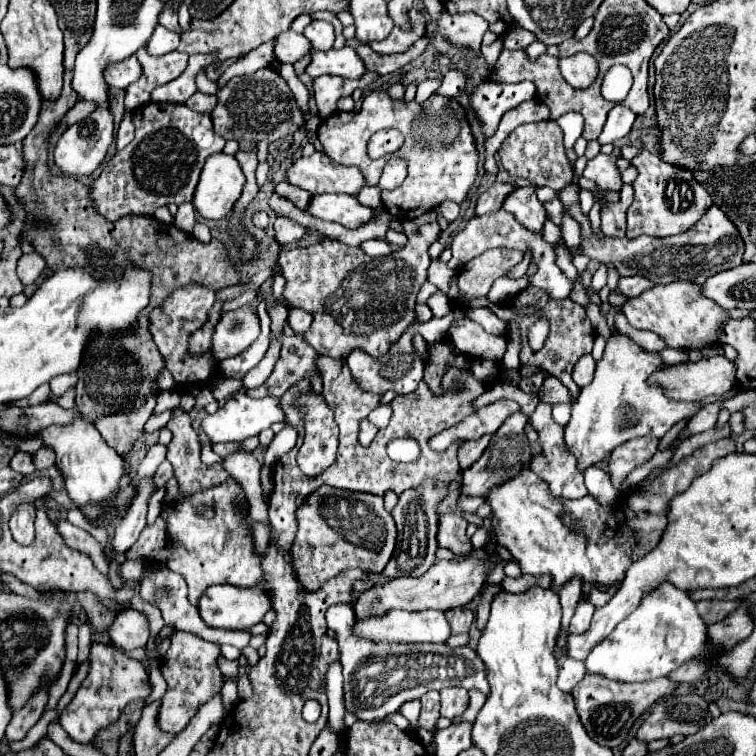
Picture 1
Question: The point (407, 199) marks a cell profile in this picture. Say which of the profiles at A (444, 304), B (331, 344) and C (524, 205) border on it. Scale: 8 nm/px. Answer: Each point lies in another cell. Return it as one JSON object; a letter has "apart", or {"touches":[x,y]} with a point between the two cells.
{"A":"apart","B":{"touches":[417,215]},"C":"apart"}

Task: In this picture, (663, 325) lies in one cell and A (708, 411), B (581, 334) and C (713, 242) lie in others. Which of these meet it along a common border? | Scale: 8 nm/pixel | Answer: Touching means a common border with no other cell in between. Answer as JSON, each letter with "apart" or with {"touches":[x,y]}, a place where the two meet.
{"A":"apart","B":"apart","C":{"touches":[674,281]}}

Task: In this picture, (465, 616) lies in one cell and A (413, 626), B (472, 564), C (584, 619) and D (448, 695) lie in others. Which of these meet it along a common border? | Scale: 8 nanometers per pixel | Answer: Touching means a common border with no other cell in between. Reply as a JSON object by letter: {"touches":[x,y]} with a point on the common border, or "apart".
{"A":{"touches":[448,621]},"B":{"touches":[453,607]},"C":"apart","D":"apart"}

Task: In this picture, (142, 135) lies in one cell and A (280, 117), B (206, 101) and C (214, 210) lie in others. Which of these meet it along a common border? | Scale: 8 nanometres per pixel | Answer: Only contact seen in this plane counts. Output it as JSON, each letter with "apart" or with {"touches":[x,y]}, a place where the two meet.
{"A":{"touches":[214,130]},"B":{"touches":[194,110]},"C":{"touches":[201,171]}}

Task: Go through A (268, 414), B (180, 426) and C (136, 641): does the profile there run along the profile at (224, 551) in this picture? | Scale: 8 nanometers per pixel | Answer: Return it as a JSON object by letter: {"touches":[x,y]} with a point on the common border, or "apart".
{"A":"apart","B":{"touches":[188,494]},"C":"apart"}

